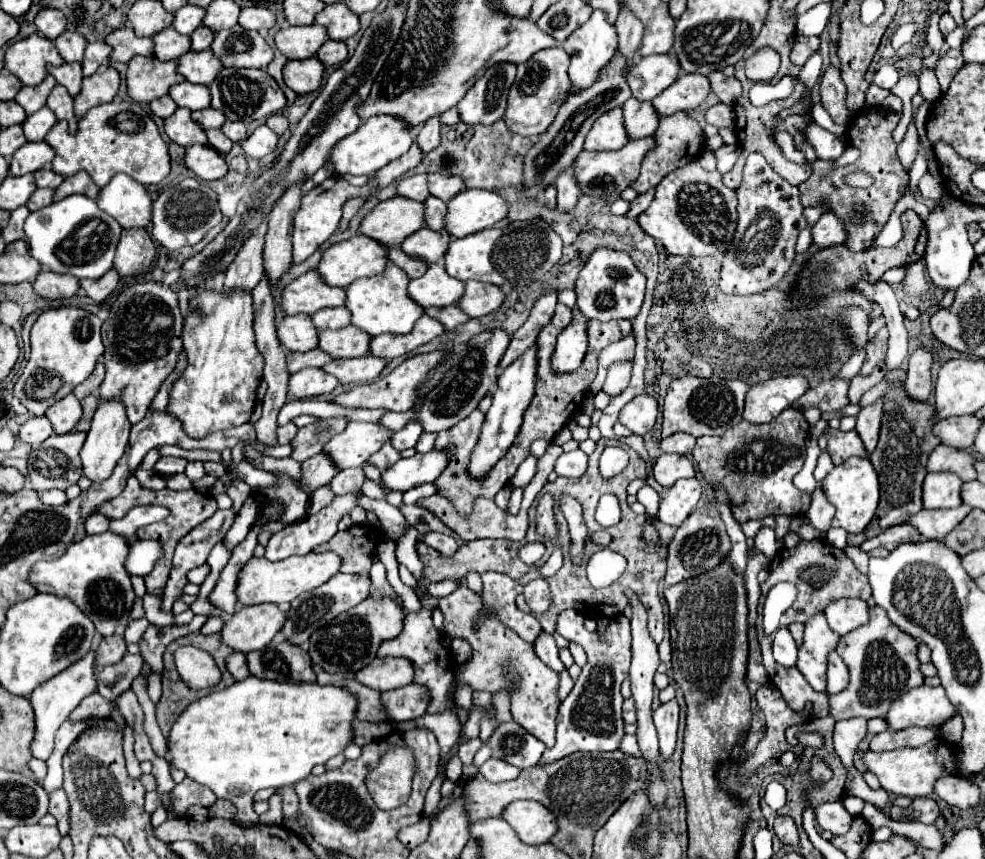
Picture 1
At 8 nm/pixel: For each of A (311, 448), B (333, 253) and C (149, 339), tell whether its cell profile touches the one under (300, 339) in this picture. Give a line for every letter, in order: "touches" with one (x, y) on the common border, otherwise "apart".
A: apart
B: apart
C: apart

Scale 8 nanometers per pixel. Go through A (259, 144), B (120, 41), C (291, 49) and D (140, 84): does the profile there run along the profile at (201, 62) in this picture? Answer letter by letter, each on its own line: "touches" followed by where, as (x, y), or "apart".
A: apart
B: apart
C: apart
D: touches (179, 72)

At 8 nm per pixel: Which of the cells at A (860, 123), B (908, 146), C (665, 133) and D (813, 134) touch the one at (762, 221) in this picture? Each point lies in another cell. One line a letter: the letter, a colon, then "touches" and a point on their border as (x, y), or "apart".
A: touches (800, 197)
B: apart
C: apart
D: apart

